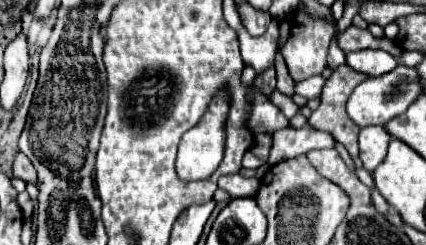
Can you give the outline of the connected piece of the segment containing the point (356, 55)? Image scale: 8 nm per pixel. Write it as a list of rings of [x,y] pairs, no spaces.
[[[384,50],[350,52],[350,54],[346,54],[346,64],[350,64],[354,70],[358,70],[366,76],[372,76],[372,78],[382,76],[382,74],[394,70],[394,66],[398,66],[396,58]]]

